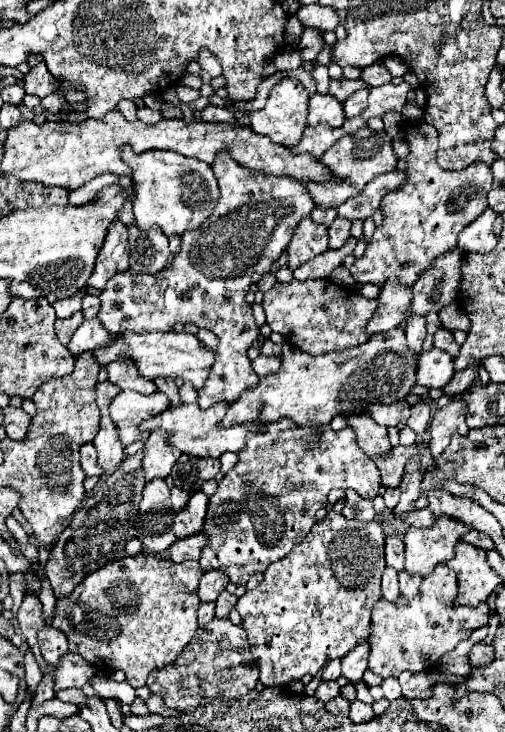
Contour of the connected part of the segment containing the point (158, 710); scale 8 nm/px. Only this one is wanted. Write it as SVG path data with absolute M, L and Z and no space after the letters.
M152 694L152 698L146 702L146 706L148 706L148 710L152 712L152 714L160 714L160 716L180 716L182 712L178 712L178 710L170 710L168 706L164 706L164 702L162 702L162 698L160 696L156 696L156 694Z

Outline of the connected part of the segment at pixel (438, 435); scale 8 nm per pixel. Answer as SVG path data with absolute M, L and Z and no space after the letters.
M462 400L450 402L444 410L436 410L430 422L430 442L428 442L434 458L438 458L448 448L456 432L458 434L468 432L464 418L466 418L466 404L462 404Z

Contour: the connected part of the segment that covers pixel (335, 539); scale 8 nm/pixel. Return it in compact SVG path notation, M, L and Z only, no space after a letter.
M328 510L326 518L316 522L288 556L270 564L264 572L264 580L258 588L246 592L238 602L236 610L242 616L242 628L248 634L250 652L254 664L260 670L260 682L268 688L286 686L302 676L316 676L322 666L330 660L344 658L354 646L366 642L370 636L370 612L380 594L380 578L386 568L384 564L384 528L382 518L360 522L348 520L342 512Z

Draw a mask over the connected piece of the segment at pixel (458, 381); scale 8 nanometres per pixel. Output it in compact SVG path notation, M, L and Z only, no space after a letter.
M474 362L474 364L470 364L466 370L456 372L456 374L452 376L452 380L442 388L442 392L444 392L446 396L450 396L450 398L458 398L458 396L474 382L474 378L478 376L478 372L476 372L478 364L480 364L480 362Z

